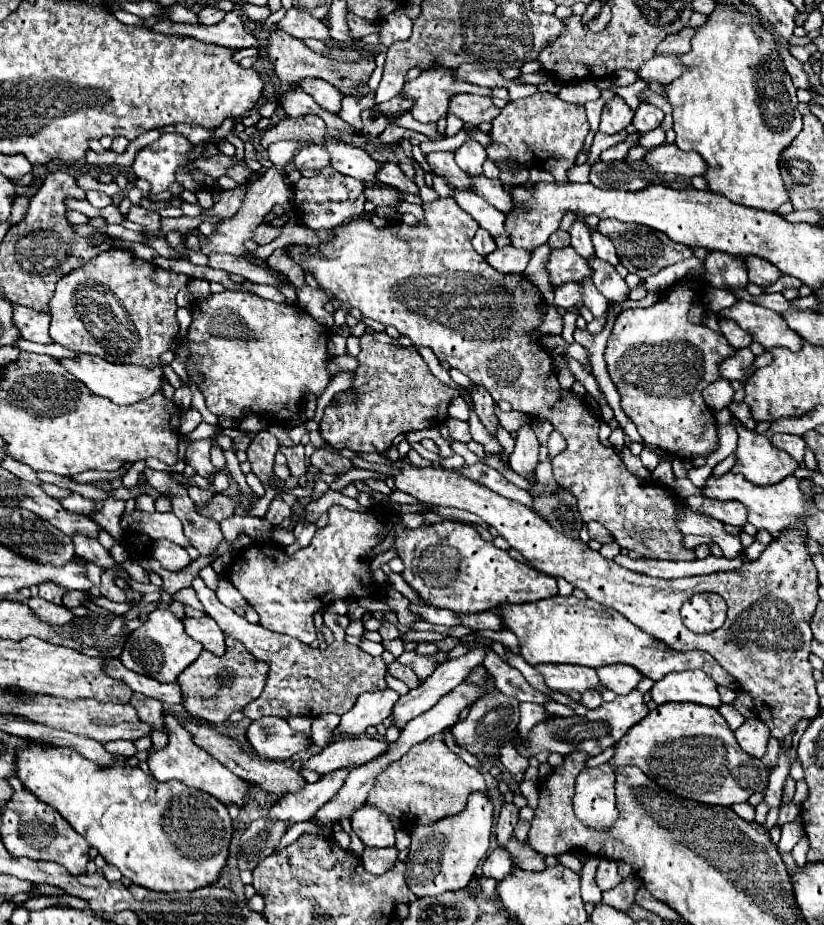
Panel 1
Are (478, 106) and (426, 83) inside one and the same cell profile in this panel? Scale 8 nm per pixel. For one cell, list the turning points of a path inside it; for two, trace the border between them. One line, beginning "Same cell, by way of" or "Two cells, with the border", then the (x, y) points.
Two cells, with the border (448, 113), (450, 101), (452, 100), (452, 97), (456, 96), (457, 94), (465, 93), (481, 95), (484, 97), (491, 97)

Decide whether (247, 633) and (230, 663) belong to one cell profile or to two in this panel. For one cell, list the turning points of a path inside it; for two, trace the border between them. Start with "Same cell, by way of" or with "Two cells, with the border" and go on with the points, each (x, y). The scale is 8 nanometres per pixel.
Two cells, with the border (226, 636), (236, 638), (245, 645), (245, 648), (253, 656), (267, 662), (270, 666), (268, 678)

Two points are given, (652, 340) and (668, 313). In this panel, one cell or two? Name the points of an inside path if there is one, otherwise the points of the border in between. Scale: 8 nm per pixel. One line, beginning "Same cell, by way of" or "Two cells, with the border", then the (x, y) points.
Same cell, by way of (660, 327)

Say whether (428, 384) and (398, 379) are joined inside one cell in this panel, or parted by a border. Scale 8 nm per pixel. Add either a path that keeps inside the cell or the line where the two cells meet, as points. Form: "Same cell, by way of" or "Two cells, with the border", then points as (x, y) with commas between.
Same cell, by way of (412, 383)

